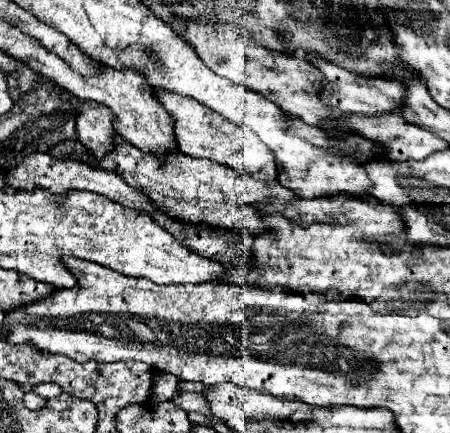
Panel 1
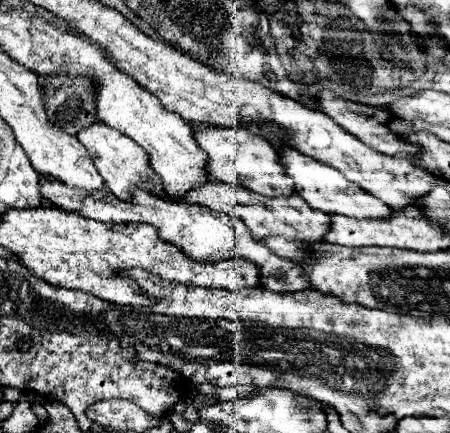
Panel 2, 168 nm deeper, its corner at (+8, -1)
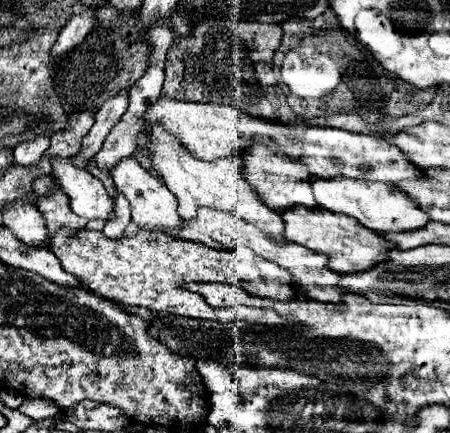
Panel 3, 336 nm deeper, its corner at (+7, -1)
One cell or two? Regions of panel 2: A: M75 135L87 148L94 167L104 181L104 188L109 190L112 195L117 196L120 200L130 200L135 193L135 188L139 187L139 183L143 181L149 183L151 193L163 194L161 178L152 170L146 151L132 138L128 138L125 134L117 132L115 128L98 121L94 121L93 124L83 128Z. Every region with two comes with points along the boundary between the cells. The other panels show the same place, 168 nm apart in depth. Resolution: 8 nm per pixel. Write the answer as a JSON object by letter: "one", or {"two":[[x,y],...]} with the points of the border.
{"A":"one"}

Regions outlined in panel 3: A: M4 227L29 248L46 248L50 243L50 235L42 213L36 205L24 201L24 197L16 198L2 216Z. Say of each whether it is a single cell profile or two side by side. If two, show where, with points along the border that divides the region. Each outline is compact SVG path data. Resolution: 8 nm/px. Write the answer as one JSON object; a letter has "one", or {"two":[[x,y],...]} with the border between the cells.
{"A":"one"}

